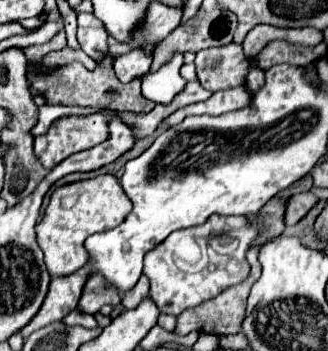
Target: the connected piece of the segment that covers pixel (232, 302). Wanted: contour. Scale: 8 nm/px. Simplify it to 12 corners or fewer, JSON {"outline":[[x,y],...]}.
{"outline":[[258,251],[250,277],[214,301],[178,315],[174,333],[238,333],[250,287],[260,277]]}

